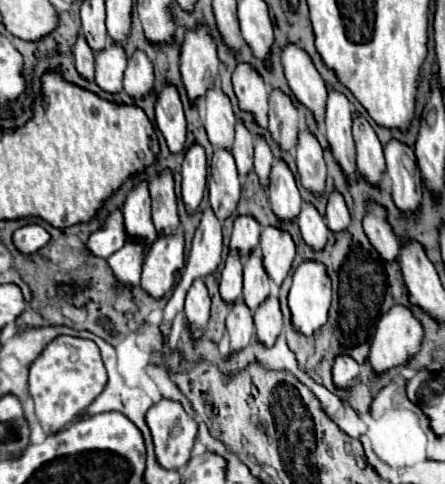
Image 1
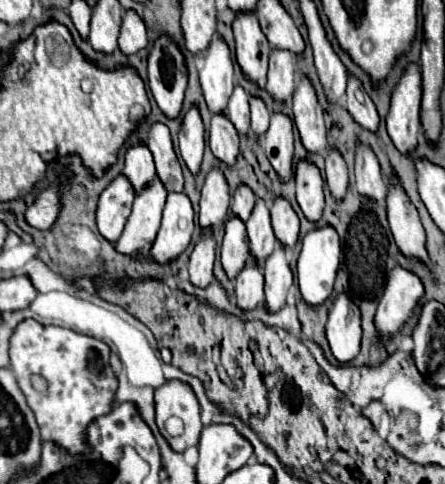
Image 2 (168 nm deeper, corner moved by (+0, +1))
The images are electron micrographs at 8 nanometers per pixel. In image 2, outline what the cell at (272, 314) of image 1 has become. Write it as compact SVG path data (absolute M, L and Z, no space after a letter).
M276 245L276 249L272 251L272 255L268 257L268 261L264 261L264 277L266 277L266 303L270 311L278 311L284 303L286 303L286 295L288 289L294 281L292 277L292 269L286 261L286 247L284 245Z

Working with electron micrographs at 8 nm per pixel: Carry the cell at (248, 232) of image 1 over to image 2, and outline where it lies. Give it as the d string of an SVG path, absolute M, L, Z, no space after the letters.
M238 185L234 191L234 199L232 199L234 215L238 215L242 221L248 221L252 209L254 209L254 201L256 201L254 191L248 185Z

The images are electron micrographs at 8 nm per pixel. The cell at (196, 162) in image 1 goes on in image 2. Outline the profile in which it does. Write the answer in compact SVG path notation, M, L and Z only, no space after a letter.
M192 105L182 117L182 127L178 133L180 139L180 155L186 161L188 169L196 173L202 163L204 153L204 123L200 117L198 105Z

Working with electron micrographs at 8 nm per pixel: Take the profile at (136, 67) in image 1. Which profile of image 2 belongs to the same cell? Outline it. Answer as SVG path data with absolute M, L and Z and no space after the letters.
M122 7L122 25L120 25L120 35L118 35L118 45L126 55L136 53L148 45L144 21L134 9Z

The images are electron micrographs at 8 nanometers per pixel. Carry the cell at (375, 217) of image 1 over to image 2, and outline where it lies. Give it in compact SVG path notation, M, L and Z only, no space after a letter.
M358 141L356 157L354 157L354 175L356 175L356 189L358 193L372 197L372 199L386 199L386 183L380 173L378 157L374 155L372 147Z

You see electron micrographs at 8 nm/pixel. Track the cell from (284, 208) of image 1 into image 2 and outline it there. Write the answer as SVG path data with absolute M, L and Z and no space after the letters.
M284 113L270 115L270 127L262 137L262 147L276 169L278 177L286 181L292 171L292 155L294 155L294 121Z

